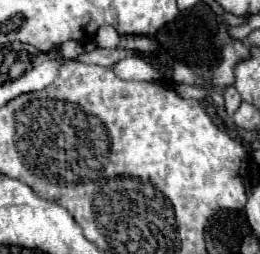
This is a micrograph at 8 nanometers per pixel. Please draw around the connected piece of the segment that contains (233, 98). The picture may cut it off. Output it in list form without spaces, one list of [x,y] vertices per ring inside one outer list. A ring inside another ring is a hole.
[[[228,87],[226,89],[226,93],[224,93],[224,97],[226,97],[226,113],[228,115],[234,115],[234,111],[240,107],[240,95],[238,95],[238,91],[236,91],[236,87]]]

